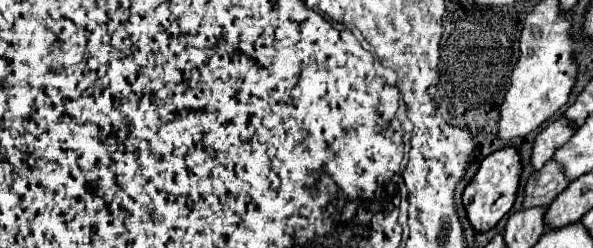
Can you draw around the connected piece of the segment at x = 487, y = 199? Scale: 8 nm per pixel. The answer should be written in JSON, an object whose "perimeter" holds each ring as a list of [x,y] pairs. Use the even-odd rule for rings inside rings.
{"perimeter":[[[502,147],[480,163],[476,177],[470,181],[462,197],[468,219],[476,231],[492,229],[512,209],[516,201],[520,175],[522,175],[522,163],[520,163],[520,153],[516,147]]]}

